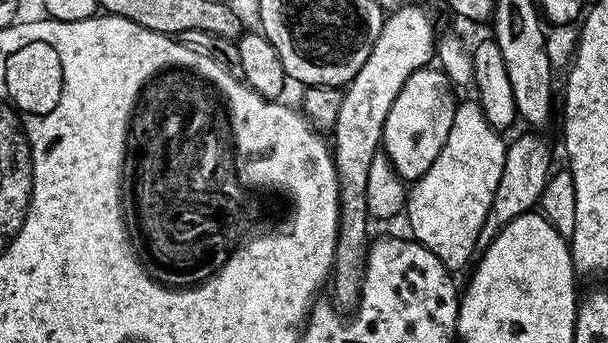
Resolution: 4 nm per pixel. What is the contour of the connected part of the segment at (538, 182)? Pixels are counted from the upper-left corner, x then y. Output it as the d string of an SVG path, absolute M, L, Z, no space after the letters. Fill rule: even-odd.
M525 133L508 144L505 164L501 171L501 180L497 183L493 203L485 217L485 223L482 224L481 235L477 235L476 254L481 255L486 251L489 243L493 243L493 239L513 219L534 210L538 206L538 203L542 200L544 187L550 180L552 169L551 147L545 138Z

